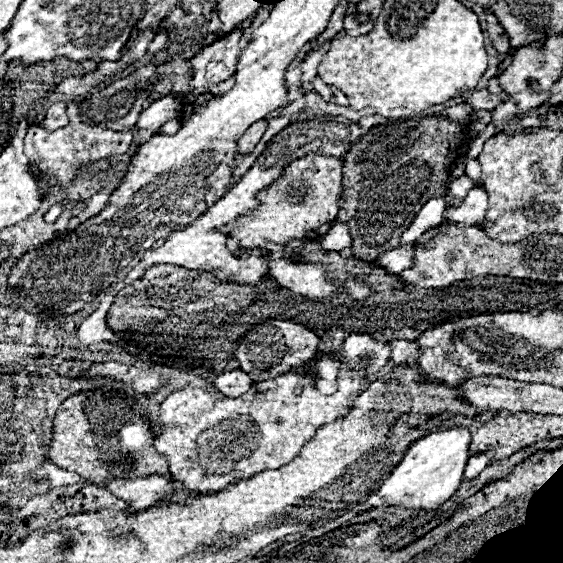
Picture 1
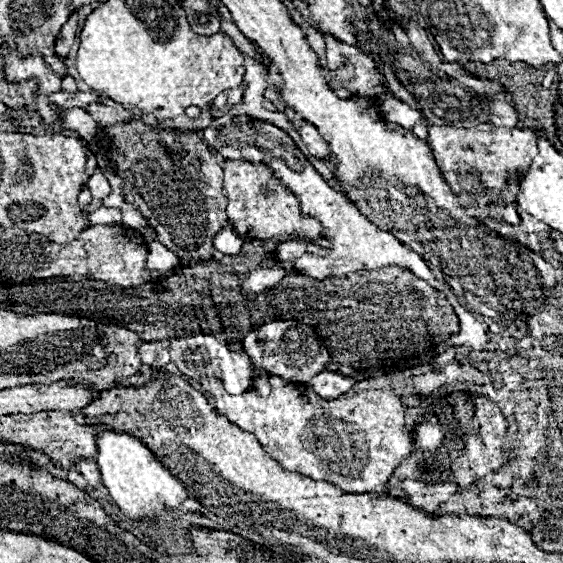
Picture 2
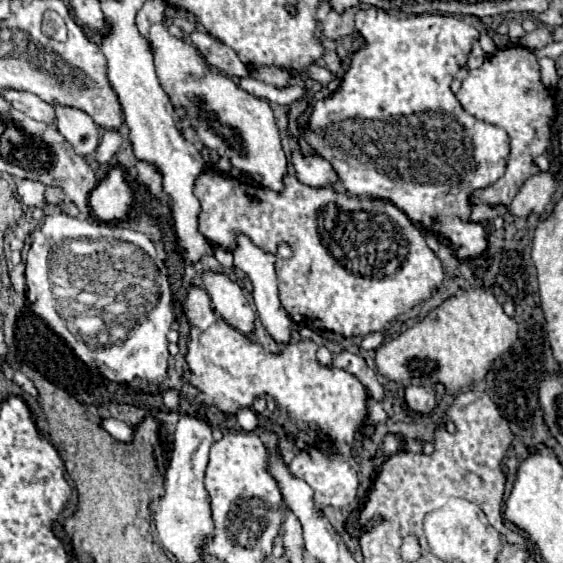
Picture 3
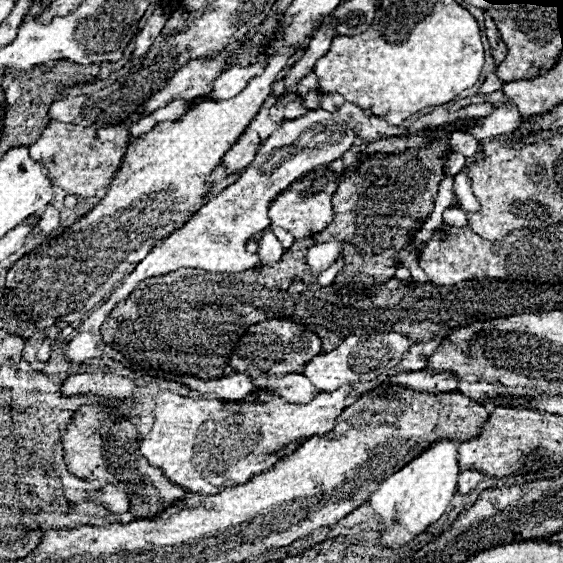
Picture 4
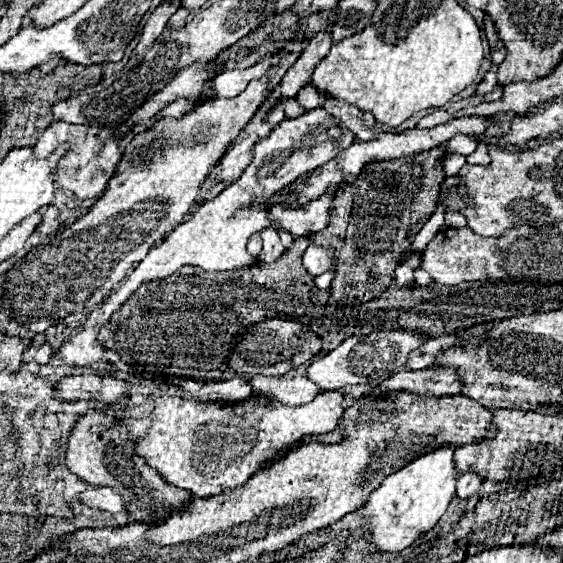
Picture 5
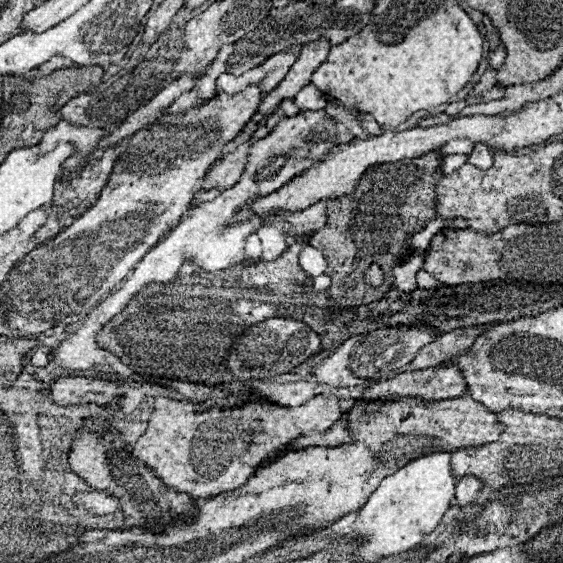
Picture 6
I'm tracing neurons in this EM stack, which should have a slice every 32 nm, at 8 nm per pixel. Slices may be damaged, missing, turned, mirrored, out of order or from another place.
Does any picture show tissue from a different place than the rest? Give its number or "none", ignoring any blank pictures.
3

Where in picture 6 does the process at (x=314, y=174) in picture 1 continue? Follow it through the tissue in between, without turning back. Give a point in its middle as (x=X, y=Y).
(x=311, y=219)

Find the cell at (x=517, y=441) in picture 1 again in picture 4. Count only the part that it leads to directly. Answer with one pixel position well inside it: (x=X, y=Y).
(x=517, y=443)

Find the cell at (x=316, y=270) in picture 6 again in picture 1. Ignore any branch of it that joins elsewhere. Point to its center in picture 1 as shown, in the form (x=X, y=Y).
(x=337, y=238)

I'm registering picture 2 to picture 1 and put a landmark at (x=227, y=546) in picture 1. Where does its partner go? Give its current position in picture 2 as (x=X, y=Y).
(x=335, y=546)

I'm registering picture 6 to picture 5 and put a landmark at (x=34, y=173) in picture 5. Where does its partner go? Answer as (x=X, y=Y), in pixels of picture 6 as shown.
(x=34, y=173)

